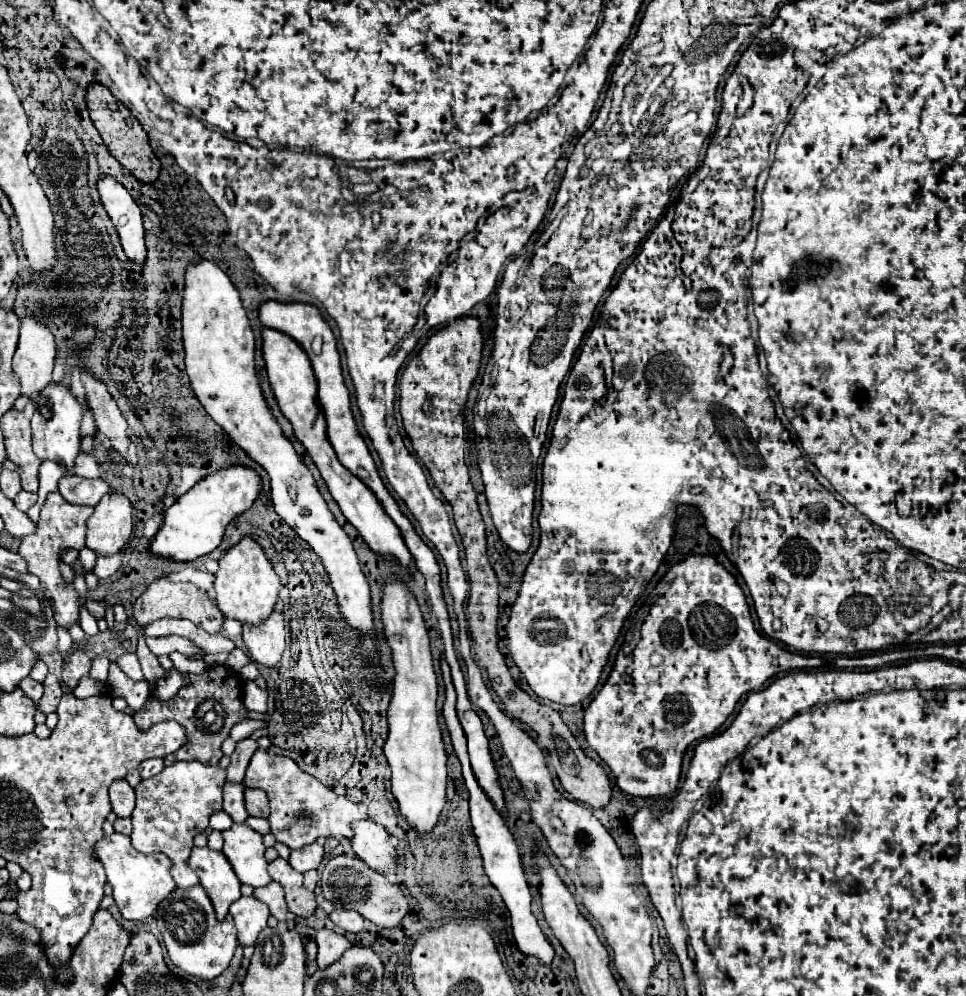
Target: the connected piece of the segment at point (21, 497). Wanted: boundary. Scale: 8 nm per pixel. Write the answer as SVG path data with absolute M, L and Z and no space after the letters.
M21 491L13 501L18 509L26 513L36 503L37 498L37 493Z

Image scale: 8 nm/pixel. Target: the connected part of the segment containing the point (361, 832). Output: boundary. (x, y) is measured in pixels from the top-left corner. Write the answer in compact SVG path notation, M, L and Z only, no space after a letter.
M354 821L352 849L368 867L378 873L396 873L398 851L388 843L388 831L374 821Z

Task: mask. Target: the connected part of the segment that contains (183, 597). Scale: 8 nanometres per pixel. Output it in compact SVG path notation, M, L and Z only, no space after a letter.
M168 577L156 579L152 585L148 585L144 595L138 597L138 601L134 603L134 623L148 625L148 623L152 623L156 619L162 619L162 617L188 619L188 621L200 625L202 629L206 629L208 633L218 633L224 619L226 619L220 613L220 609L216 605L216 599L210 597L208 591L202 591L192 583L172 583Z

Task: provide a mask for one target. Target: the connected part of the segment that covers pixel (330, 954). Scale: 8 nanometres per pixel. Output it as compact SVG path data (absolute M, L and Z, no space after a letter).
M330 929L318 931L316 943L318 943L318 967L320 969L326 969L332 963L336 963L352 947L352 943L344 935L338 935L336 931L330 931Z

